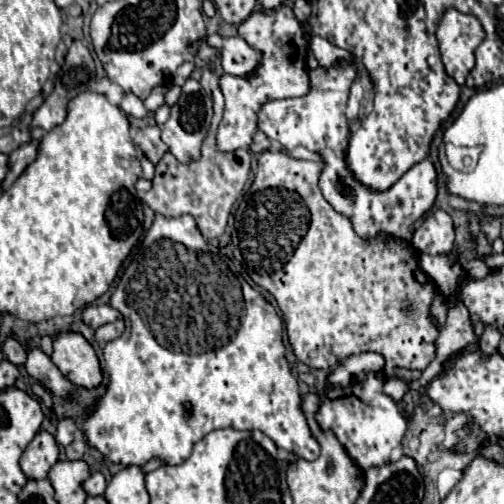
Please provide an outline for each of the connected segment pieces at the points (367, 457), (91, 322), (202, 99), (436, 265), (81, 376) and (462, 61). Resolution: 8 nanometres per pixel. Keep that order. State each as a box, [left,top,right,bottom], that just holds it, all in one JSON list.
[[316,372,406,468],[82,304,120,330],[162,78,212,164],[420,254,462,296],[52,334,102,390],[436,8,484,86]]

